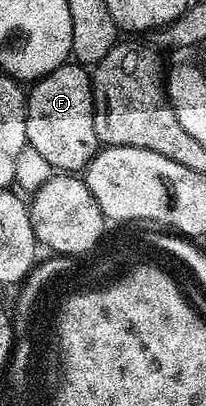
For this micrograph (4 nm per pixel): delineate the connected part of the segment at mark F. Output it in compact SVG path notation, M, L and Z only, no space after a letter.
M66 62L51 70L41 80L36 81L28 89L25 102L25 121L27 122L28 147L34 148L40 156L61 174L77 174L93 160L99 150L99 141L95 134L95 118L93 117L93 82L90 73L76 62Z

